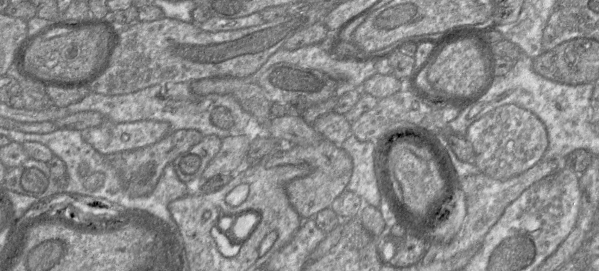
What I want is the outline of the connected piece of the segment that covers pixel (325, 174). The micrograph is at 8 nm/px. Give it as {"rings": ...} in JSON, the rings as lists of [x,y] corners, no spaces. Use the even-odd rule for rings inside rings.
{"rings":[[[321,139],[318,143],[308,146],[283,146],[256,163],[265,167],[301,163],[311,166],[312,171],[309,175],[293,179],[285,187],[290,204],[303,220],[314,218],[319,211],[331,206],[332,202],[345,191],[353,169],[348,153],[327,139]]]}

